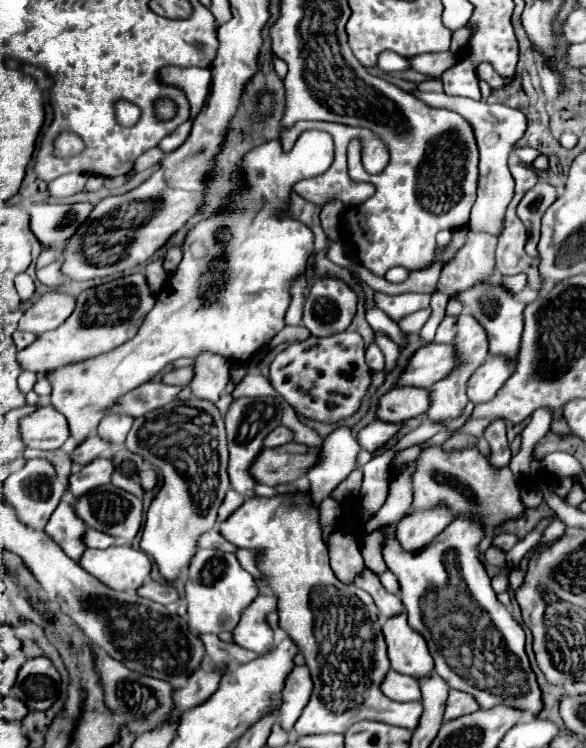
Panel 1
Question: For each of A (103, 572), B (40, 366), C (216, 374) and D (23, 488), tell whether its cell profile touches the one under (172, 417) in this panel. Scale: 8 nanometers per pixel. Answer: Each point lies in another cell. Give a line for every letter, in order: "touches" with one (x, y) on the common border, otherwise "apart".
A: touches (148, 555)
B: apart
C: touches (203, 398)
D: apart

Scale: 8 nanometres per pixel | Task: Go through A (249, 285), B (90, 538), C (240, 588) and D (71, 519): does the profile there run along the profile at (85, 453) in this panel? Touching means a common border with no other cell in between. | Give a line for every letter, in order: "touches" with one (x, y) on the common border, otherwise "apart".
A: touches (85, 438)
B: apart
C: apart
D: apart

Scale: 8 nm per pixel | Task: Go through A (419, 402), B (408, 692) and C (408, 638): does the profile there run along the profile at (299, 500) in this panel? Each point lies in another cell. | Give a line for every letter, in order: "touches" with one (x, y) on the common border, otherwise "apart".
A: apart
B: touches (390, 697)
C: touches (386, 648)

